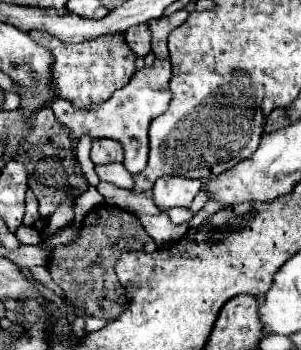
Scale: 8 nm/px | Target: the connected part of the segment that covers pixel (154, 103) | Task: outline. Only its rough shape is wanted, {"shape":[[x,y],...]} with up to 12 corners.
{"shape":[[170,62],[138,70],[100,106],[54,100],[56,118],[114,138],[128,170],[148,160],[148,126],[170,102]]}

